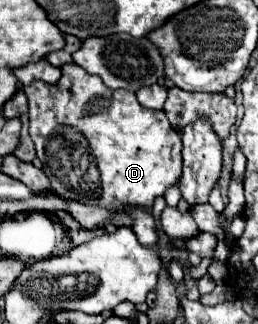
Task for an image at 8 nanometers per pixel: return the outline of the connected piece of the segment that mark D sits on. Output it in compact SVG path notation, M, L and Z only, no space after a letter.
M74 62L62 66L62 78L56 84L36 80L22 90L28 96L30 138L36 144L36 156L42 162L42 170L54 180L52 188L60 190L60 196L108 208L120 208L124 204L152 206L156 196L162 196L168 186L178 182L182 174L180 132L172 128L162 110L156 112L140 106L134 92L108 88L104 86L102 78L88 74Z

